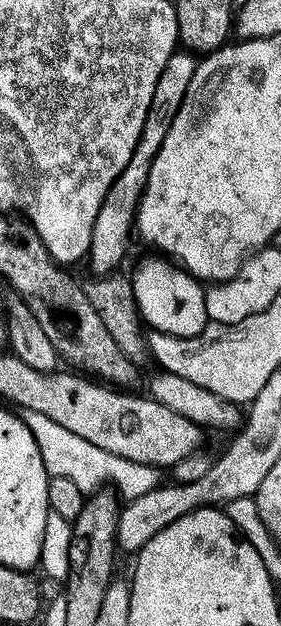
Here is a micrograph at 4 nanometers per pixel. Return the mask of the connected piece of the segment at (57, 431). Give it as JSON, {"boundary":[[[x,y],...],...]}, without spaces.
{"boundary":[[[27,410],[24,411],[23,417],[31,436],[35,436],[39,444],[39,452],[43,456],[46,472],[51,476],[67,476],[67,480],[74,482],[86,496],[108,484],[115,488],[122,499],[130,500],[158,487],[158,467],[135,464],[131,460],[111,456],[111,452],[103,452],[103,448],[95,448],[95,444],[83,440],[83,436],[75,436],[75,432],[67,432],[67,428],[62,428],[60,424],[55,424],[55,420],[42,416],[39,412]]]}

